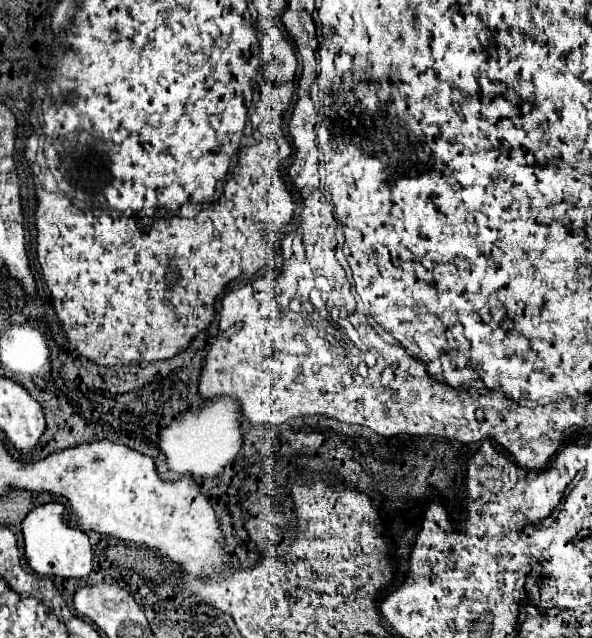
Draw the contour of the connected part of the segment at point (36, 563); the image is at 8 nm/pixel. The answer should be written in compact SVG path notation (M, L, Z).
M49 502L33 508L21 522L21 532L25 540L25 558L33 572L41 576L61 576L61 578L85 578L93 570L93 554L87 534L71 526L65 516L65 506L59 502Z

